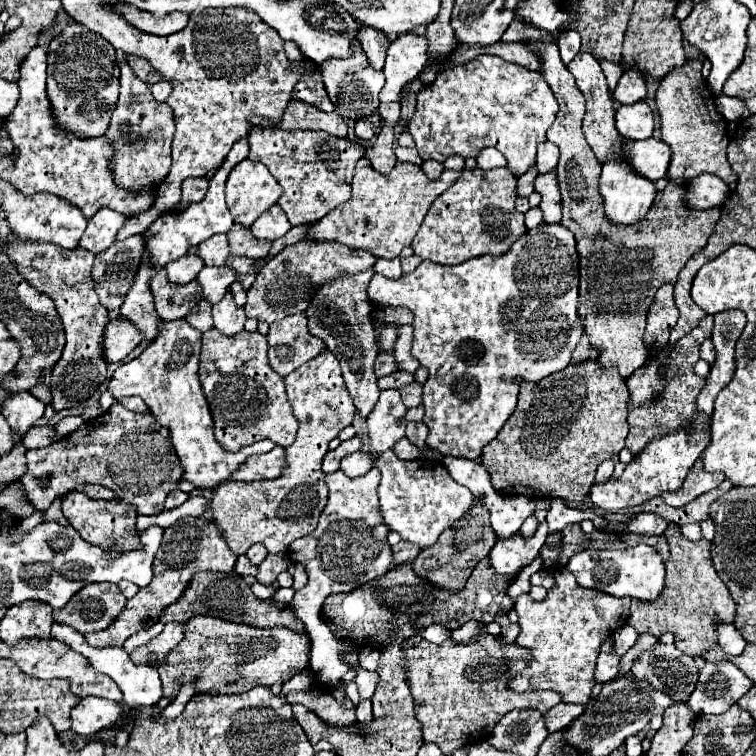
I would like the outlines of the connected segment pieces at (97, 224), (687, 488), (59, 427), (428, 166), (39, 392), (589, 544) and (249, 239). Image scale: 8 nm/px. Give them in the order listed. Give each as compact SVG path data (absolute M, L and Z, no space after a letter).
M101 207L89 221L87 221L87 229L79 241L79 245L83 245L83 249L91 251L91 253L99 253L105 251L117 237L117 231L125 225L129 217L111 209L111 207Z
M697 459L697 463L689 469L683 485L677 491L663 493L661 499L671 507L681 507L681 505L687 505L689 499L699 497L699 495L715 489L723 479L725 479L723 473L707 473L707 471L703 471L703 463L701 463L701 459Z
M63 417L63 419L53 427L53 431L55 431L55 435L57 435L57 441L61 441L63 437L71 435L73 431L77 431L77 427L83 425L83 423L85 423L83 417Z
M423 161L421 169L423 169L423 173L425 173L427 177L437 179L437 177L441 175L441 171L443 171L443 165L441 165L439 161Z
M49 371L43 373L43 381L31 389L31 393L37 397L37 399L43 399L43 403L49 403L51 401L51 387L49 387Z
M567 525L555 535L549 535L543 549L543 567L549 571L559 571L565 567L567 559L583 549L607 549L609 541L623 541L627 547L635 547L639 543L647 543L657 549L663 561L669 559L669 543L665 535L635 535L635 533L613 533L613 531L603 531L595 529L593 533L583 533L579 525Z
M233 225L229 229L229 251L235 257L249 257L249 259L261 259L269 255L271 243L259 243L247 227Z

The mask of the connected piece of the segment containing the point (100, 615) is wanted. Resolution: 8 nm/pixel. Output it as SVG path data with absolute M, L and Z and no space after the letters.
M91 583L71 597L63 609L53 611L53 621L65 623L79 633L107 629L125 609L127 599L111 583Z

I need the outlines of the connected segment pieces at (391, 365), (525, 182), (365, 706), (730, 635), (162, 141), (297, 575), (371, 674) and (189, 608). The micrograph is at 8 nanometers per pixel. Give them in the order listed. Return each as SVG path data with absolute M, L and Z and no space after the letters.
M379 353L375 359L375 375L385 377L395 371L395 359L393 353Z
M531 167L527 173L523 173L523 175L517 177L517 189L515 189L517 197L529 197L533 193L533 181L535 181L535 177L537 177L537 169L535 167Z
M359 699L359 703L357 703L357 721L359 723L369 723L371 719L373 719L371 699Z
M717 625L717 635L721 639L721 647L727 655L739 655L745 649L745 639L733 625Z
M125 59L119 63L121 67L121 93L117 107L111 115L111 123L107 133L103 135L111 147L113 147L113 157L111 159L111 173L113 181L119 189L127 191L155 191L159 187L169 169L171 169L171 141L175 133L175 123L173 123L173 111L169 105L159 103L153 99L149 85L139 81L131 67L125 65Z
M291 563L291 565L289 565L289 571L291 571L293 579L295 579L293 589L295 589L295 591L299 591L299 589L307 583L307 573L305 573L303 565L299 565L299 563Z
M357 667L357 677L355 683L359 687L359 695L361 697L371 697L375 691L375 685L379 681L379 673L377 671L367 671L363 667Z
M209 571L197 573L191 579L185 593L161 613L161 621L163 623L185 623L193 615L211 615L211 617L219 617L225 621L233 621L233 623L245 623L251 627L281 625L291 631L305 633L305 625L301 623L301 619L295 617L295 613L289 605L279 605L273 599L257 599L251 593L251 587L245 583L245 579L241 575L237 575L235 571L231 571L231 573L209 573Z

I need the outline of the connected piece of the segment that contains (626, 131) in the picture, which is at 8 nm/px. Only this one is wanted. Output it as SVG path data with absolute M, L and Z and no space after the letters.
M645 101L621 105L615 115L617 131L625 139L649 139L653 133L653 113Z

